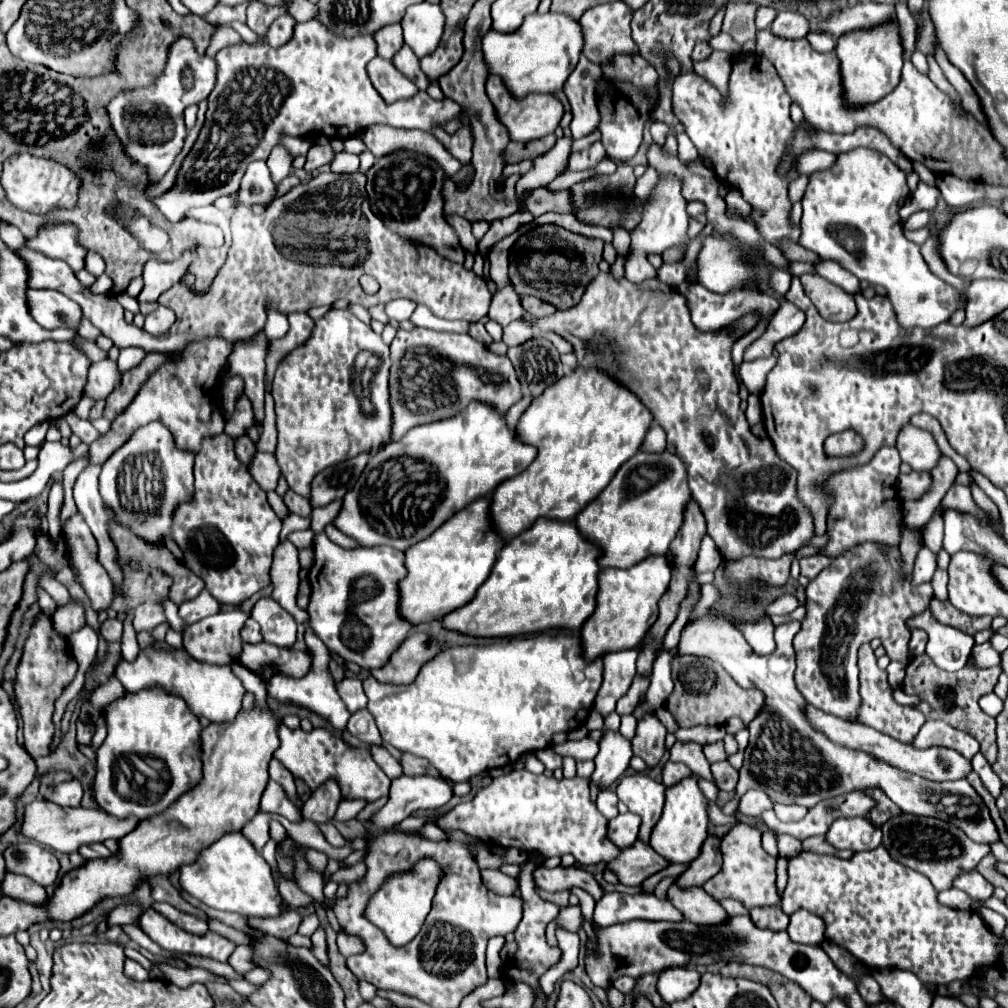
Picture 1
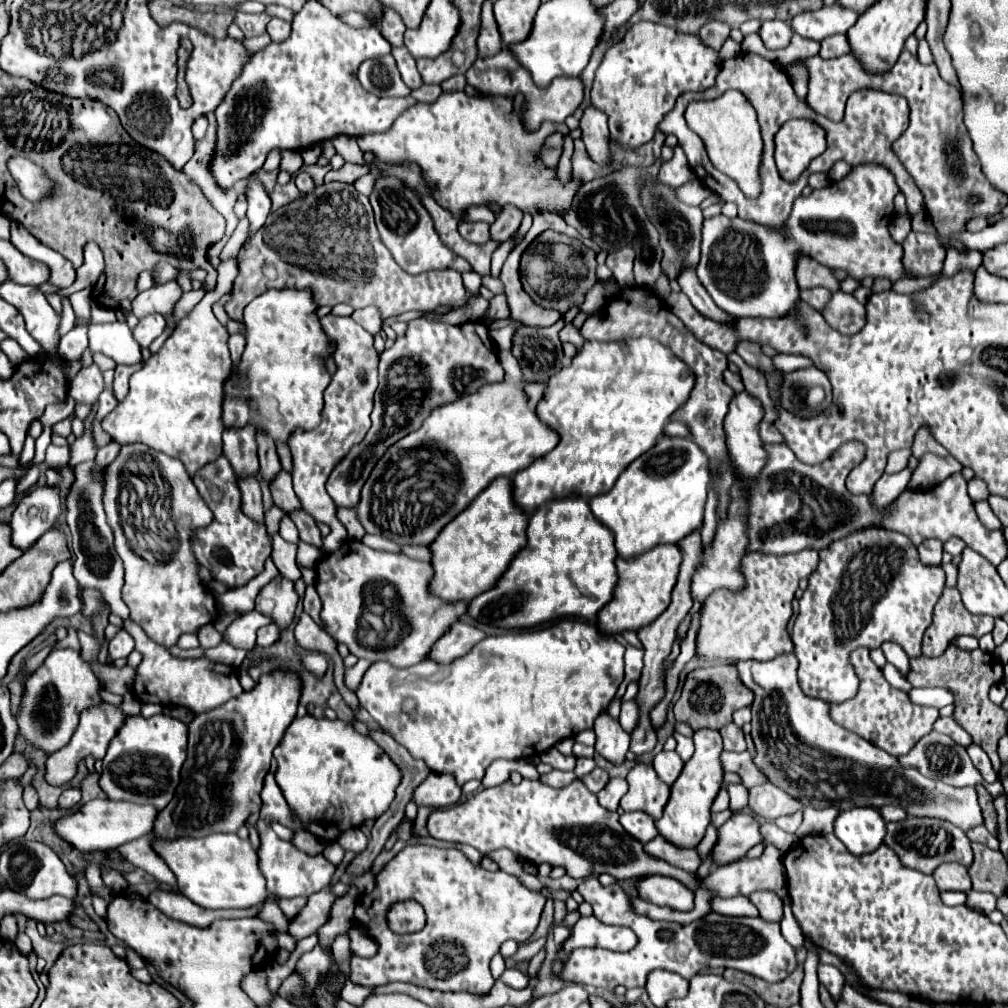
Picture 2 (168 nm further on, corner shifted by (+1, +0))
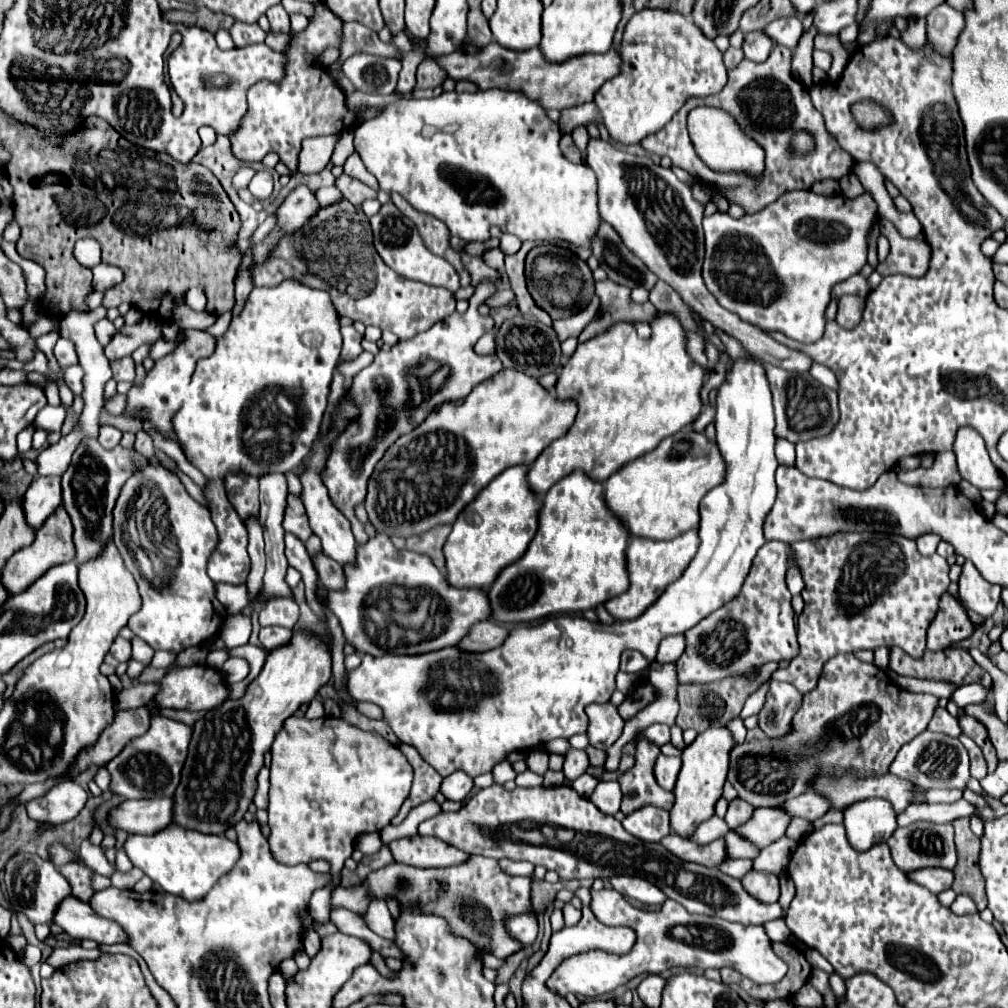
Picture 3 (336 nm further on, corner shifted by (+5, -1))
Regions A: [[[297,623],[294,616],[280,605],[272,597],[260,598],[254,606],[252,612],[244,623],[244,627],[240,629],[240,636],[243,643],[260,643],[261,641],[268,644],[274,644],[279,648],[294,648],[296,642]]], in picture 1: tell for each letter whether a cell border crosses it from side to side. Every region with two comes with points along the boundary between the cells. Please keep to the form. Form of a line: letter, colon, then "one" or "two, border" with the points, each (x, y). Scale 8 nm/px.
A: two, border (248, 617), (251, 617), (259, 626), (259, 634), (263, 640)

